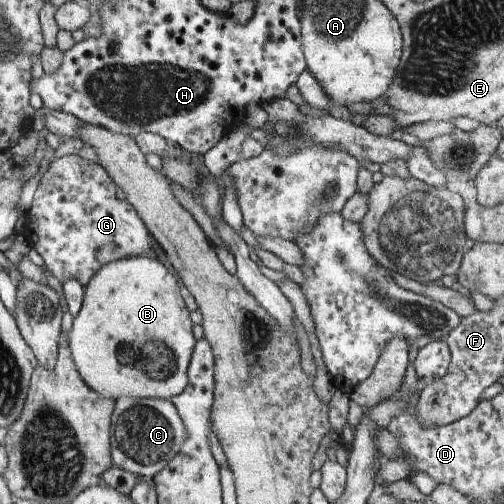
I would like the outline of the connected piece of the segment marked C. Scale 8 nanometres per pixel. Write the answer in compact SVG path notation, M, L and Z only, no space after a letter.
M121 397L116 400L113 413L112 442L115 467L131 472L137 477L154 478L181 451L186 430L172 400L155 397Z

